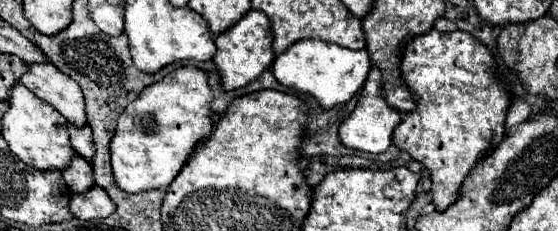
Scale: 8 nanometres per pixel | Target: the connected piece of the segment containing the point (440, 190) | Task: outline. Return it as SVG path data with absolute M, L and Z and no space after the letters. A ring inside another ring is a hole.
M436 29L418 35L408 41L402 63L400 63L400 73L406 83L406 87L412 93L412 99L416 101L416 109L406 113L402 123L394 129L392 143L410 153L416 161L424 165L430 173L432 181L432 203L436 211L444 211L448 205L454 203L454 197L458 197L458 189L462 181L468 177L472 167L490 155L502 141L504 137L504 121L508 113L508 93L506 89L496 81L492 75L492 69L496 67L492 53L474 37L462 31L452 31L452 33L440 33Z

